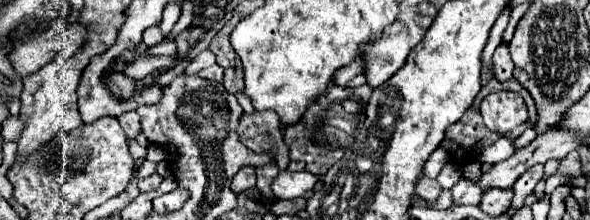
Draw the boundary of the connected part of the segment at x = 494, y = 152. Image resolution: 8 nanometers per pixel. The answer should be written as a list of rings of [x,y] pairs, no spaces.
[[[500,137],[496,143],[492,143],[490,147],[486,147],[480,155],[478,155],[478,161],[480,163],[500,163],[508,157],[512,157],[516,151],[514,147],[514,141],[510,137]]]

